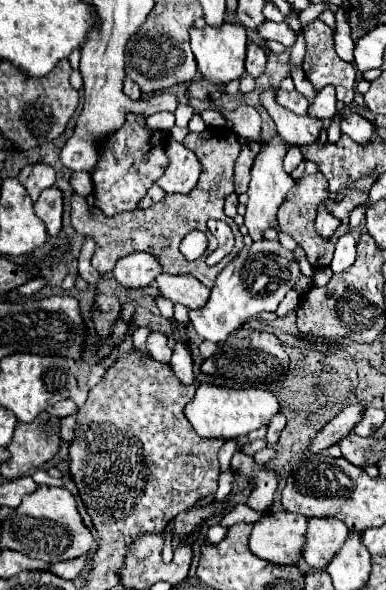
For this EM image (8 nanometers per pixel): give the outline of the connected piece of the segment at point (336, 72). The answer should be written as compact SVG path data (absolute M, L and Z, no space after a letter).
M316 19L304 26L304 40L306 40L306 56L304 56L304 74L306 80L312 82L314 90L322 90L324 86L332 84L336 88L336 98L342 100L346 106L354 102L354 84L356 84L356 70L352 64L340 60L334 50L334 36L332 30L321 20Z

